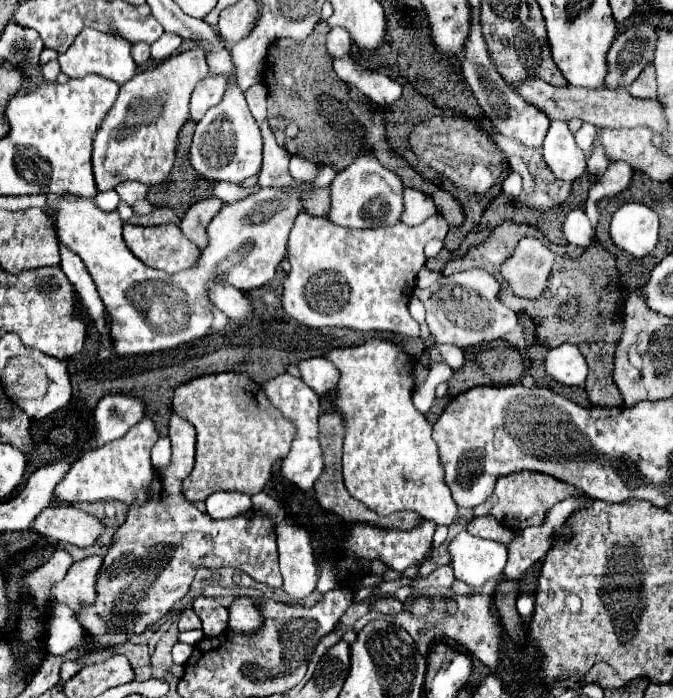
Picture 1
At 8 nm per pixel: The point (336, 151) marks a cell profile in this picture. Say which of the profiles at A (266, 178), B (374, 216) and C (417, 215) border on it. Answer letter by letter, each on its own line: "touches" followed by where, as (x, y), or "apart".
A: touches (286, 150)
B: touches (379, 163)
C: touches (425, 193)

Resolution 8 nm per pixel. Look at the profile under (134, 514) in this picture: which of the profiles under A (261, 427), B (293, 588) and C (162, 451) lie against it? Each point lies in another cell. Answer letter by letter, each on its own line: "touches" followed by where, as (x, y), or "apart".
A: touches (194, 454)
B: touches (278, 558)
C: touches (170, 455)

